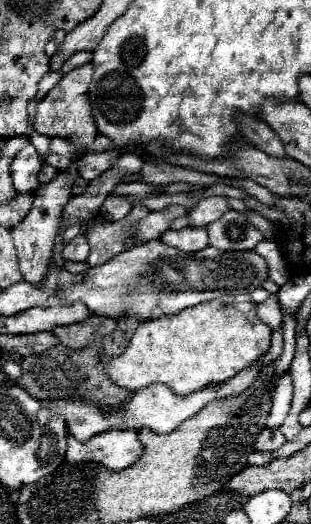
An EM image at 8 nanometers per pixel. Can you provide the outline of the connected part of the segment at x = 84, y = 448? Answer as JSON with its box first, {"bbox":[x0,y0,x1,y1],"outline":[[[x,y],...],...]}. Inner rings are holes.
{"bbox":[66,430,140,472],"outline":[[[106,430],[92,436],[88,442],[78,442],[70,432],[66,432],[66,464],[94,462],[112,472],[128,468],[140,456],[140,442],[136,430]]]}

